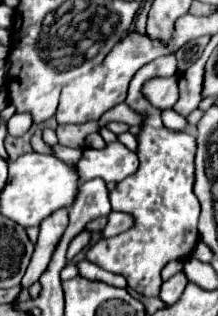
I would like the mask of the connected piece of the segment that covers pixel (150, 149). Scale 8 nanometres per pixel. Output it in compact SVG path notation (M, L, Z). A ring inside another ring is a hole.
M162 56L146 64L146 68L140 68L130 82L126 104L136 112L146 114L142 132L138 134L140 168L134 176L130 176L130 180L122 180L122 184L118 184L110 192L110 204L112 210L122 210L132 214L136 218L136 224L134 228L118 236L102 238L86 252L90 262L106 268L108 272L122 274L128 286L144 296L158 296L162 286L160 270L170 260L188 258L198 242L196 224L200 216L200 204L192 192L196 140L188 132L168 130L160 120L160 110L152 108L148 98L142 94L142 86L150 78L174 76L174 74L176 74L176 58Z

